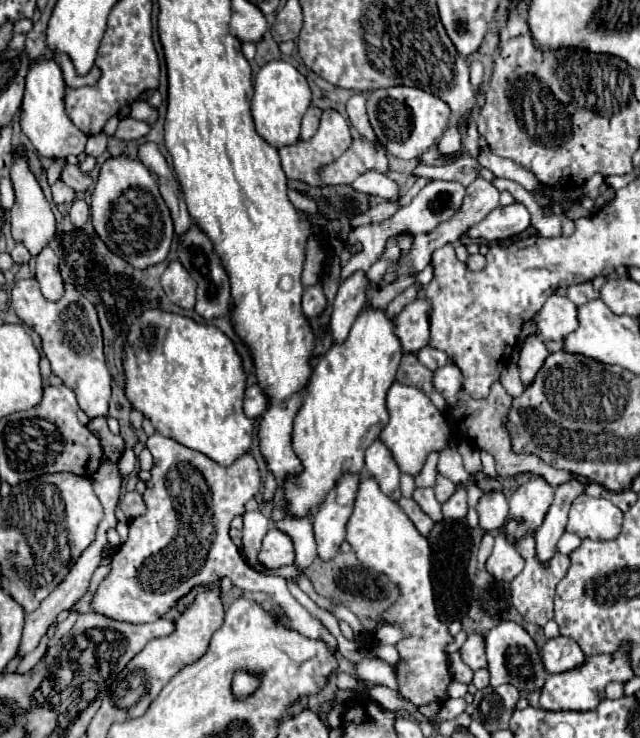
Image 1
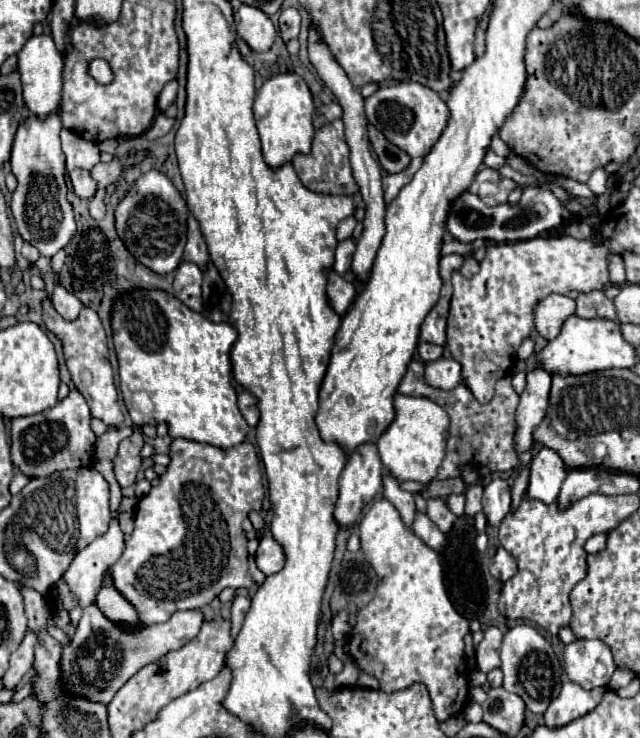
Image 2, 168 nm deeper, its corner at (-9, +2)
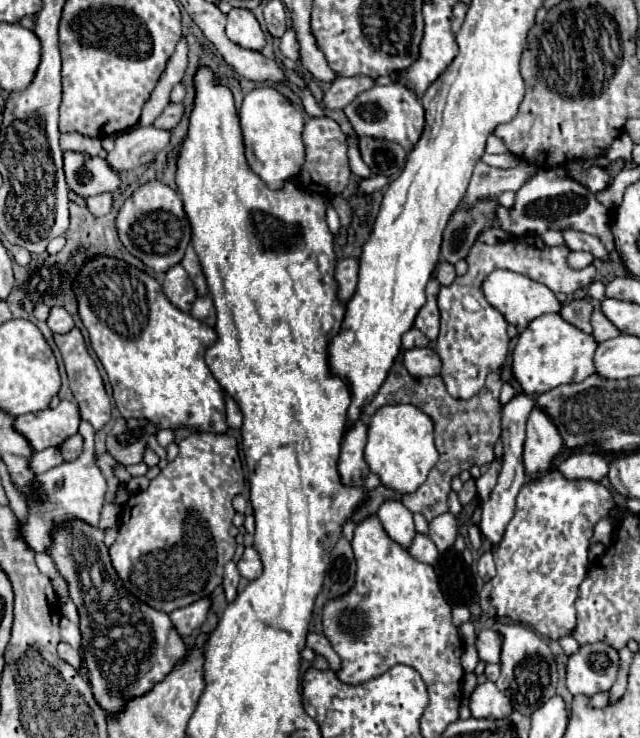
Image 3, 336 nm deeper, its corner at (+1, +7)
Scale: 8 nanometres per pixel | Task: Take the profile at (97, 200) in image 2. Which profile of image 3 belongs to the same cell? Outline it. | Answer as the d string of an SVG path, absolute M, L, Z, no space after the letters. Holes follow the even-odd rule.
M101 194L87 200L87 208L93 216L105 216L113 208L113 194Z

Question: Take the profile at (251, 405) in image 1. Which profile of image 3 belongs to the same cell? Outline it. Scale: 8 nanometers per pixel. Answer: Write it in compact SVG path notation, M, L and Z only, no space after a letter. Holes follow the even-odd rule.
M227 398L227 424L229 428L241 428L243 416L241 410L237 408L237 402L233 398Z

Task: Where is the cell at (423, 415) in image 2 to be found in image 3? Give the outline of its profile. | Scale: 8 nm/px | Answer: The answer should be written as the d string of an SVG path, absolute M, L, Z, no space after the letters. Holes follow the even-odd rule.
M411 404L383 406L369 420L365 462L385 488L401 494L415 492L427 480L427 474L437 460L439 452L433 444L433 422L419 408L413 408Z

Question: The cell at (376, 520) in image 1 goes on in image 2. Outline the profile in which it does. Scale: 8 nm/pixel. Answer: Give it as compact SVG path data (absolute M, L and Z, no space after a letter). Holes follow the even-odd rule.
M381 495L367 505L365 515L359 523L359 533L361 551L371 567L379 573L381 583L375 601L359 611L355 635L349 639L351 657L361 665L365 673L379 679L379 689L385 693L403 691L415 683L425 685L437 721L445 721L461 713L469 703L469 671L463 663L463 639L469 633L469 621L455 611L447 597L439 555L427 543L423 543L411 527L403 523L399 511Z

